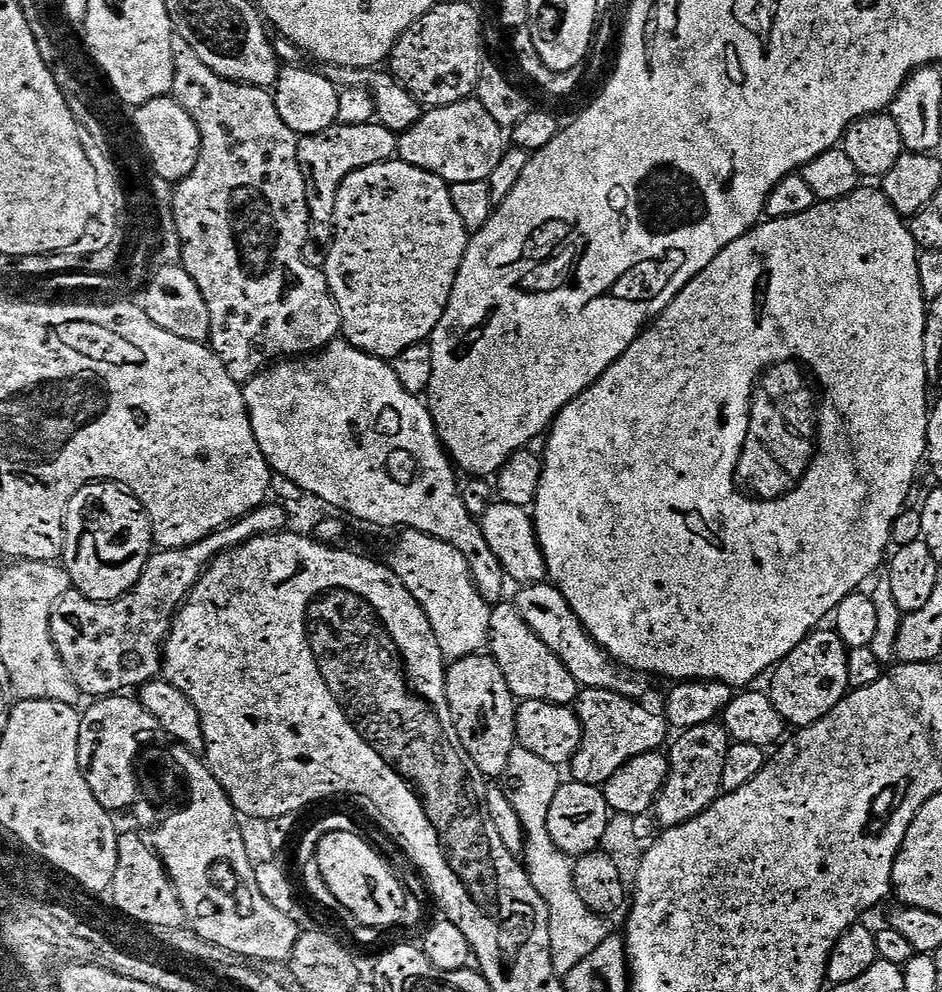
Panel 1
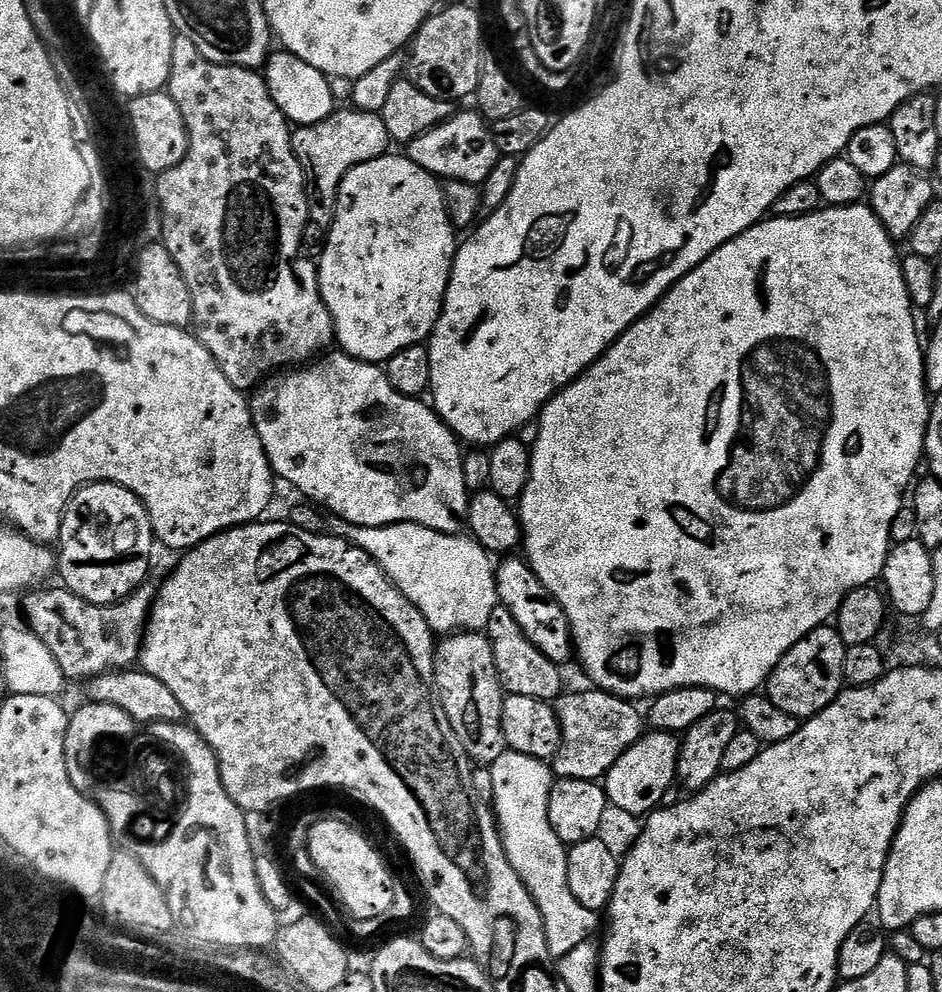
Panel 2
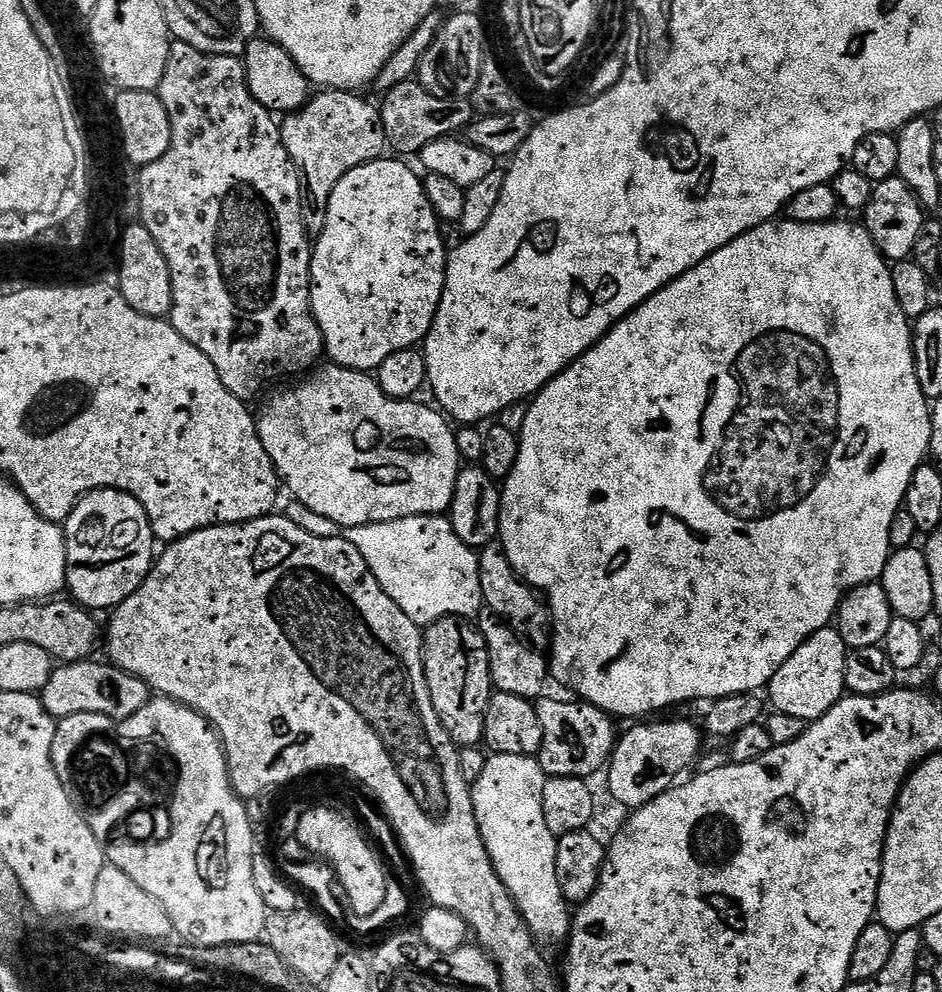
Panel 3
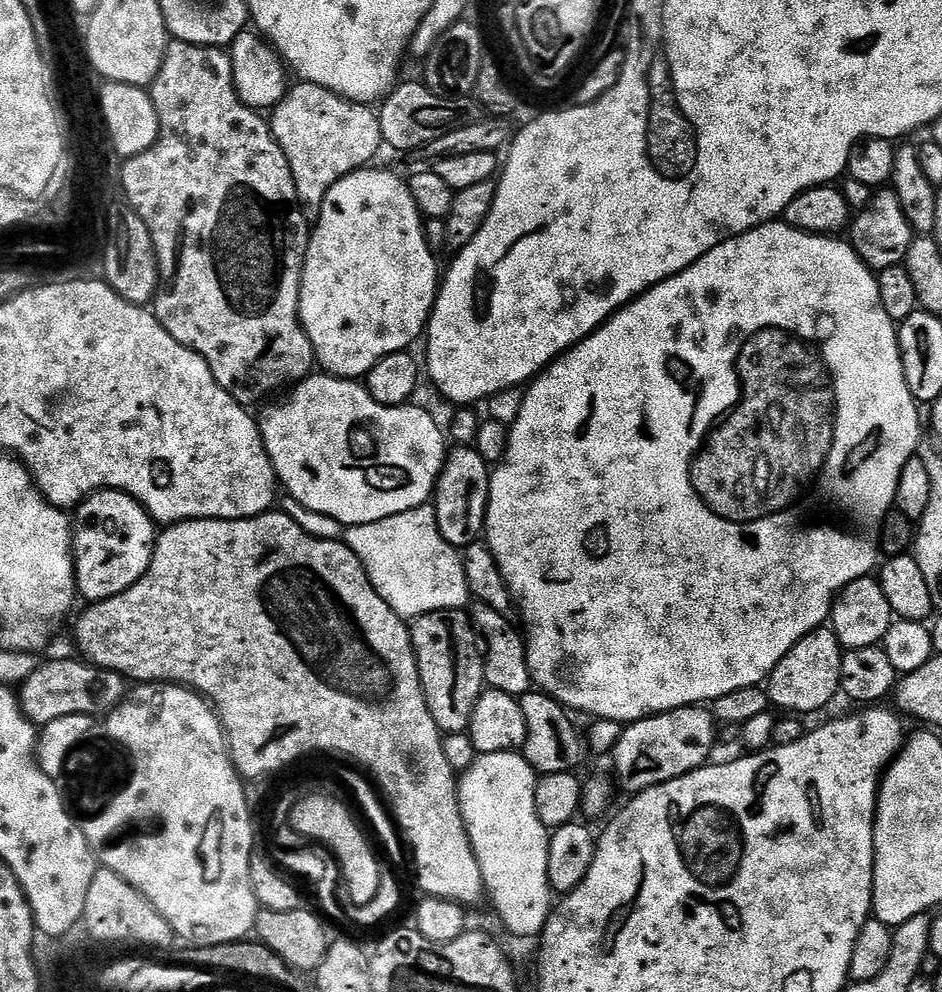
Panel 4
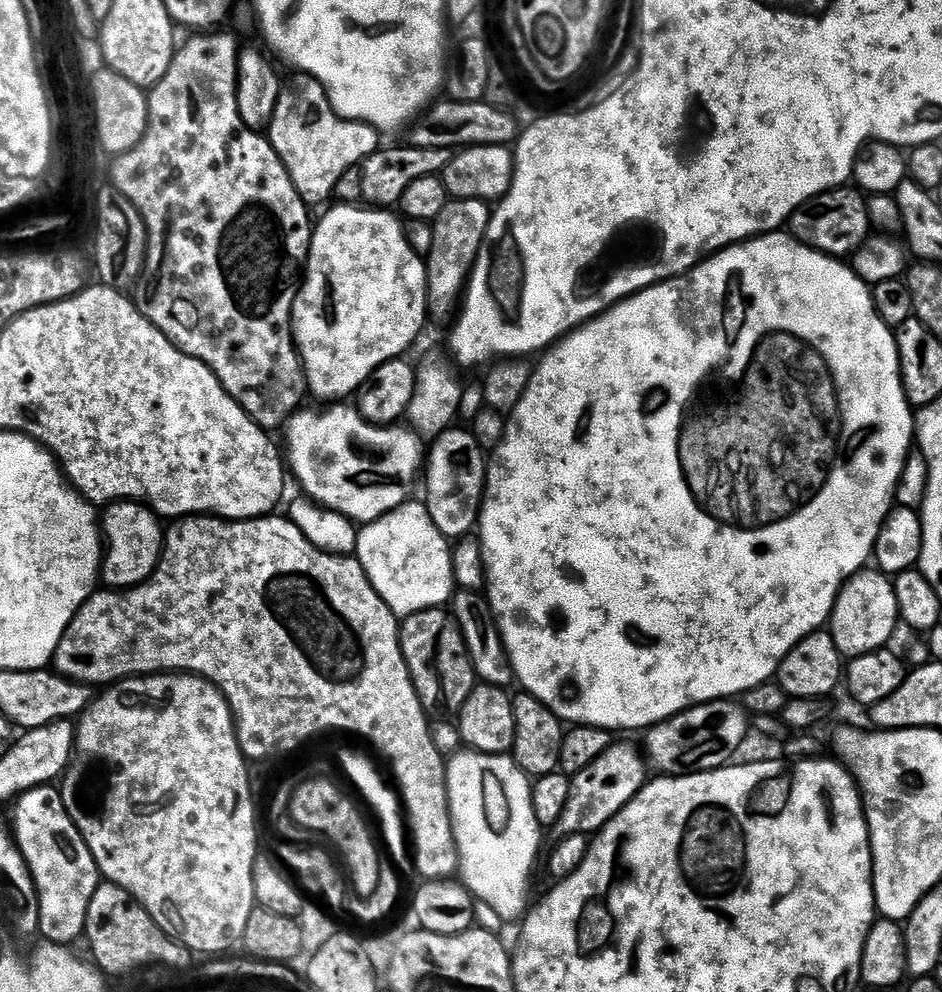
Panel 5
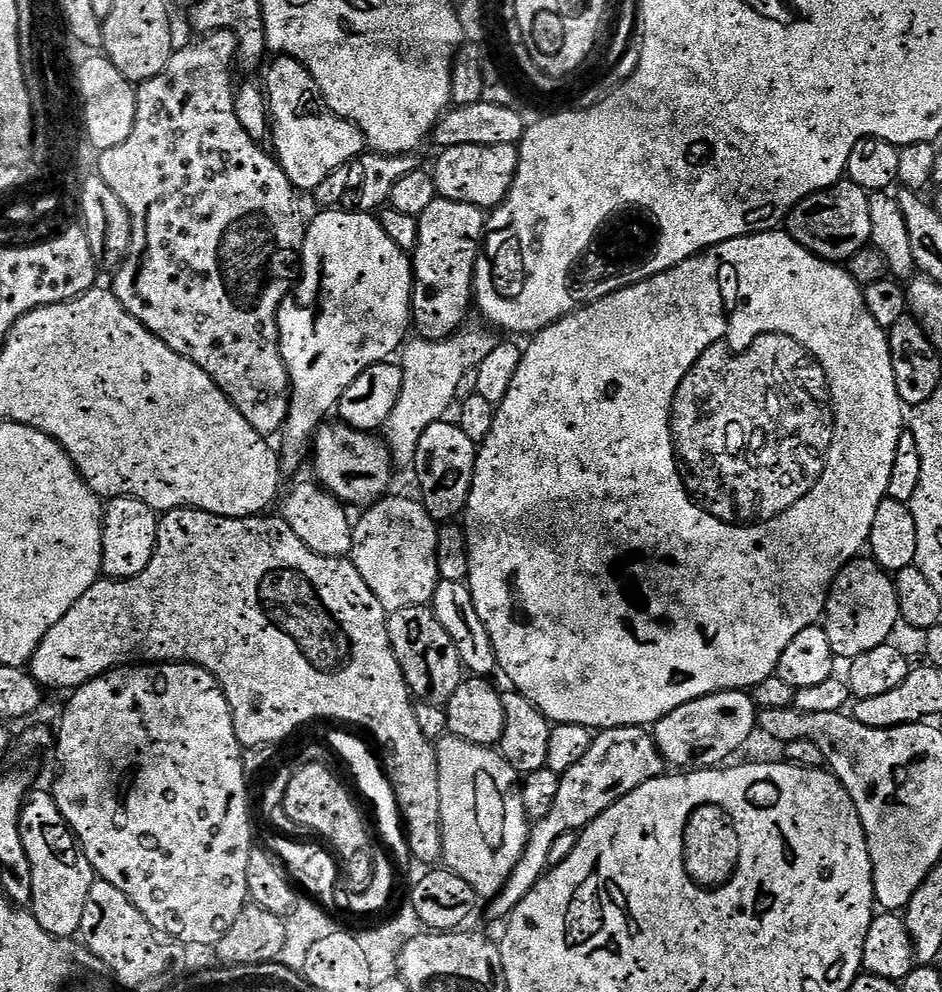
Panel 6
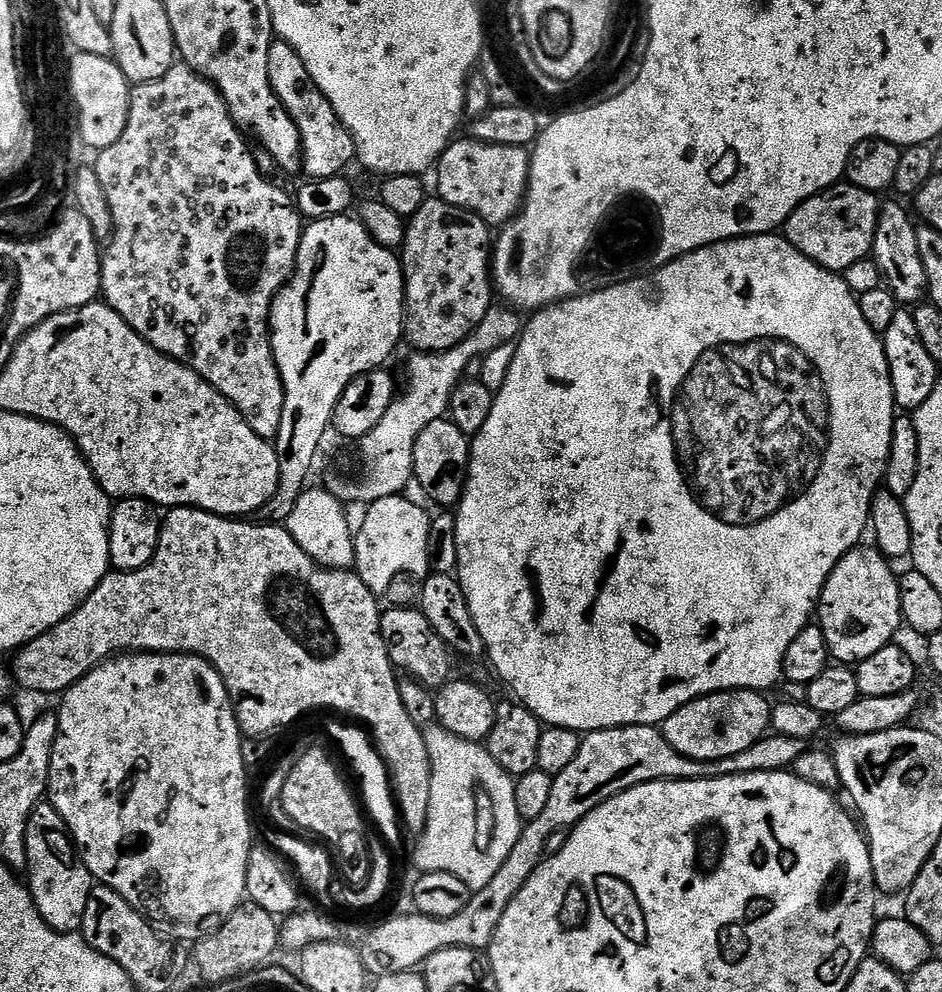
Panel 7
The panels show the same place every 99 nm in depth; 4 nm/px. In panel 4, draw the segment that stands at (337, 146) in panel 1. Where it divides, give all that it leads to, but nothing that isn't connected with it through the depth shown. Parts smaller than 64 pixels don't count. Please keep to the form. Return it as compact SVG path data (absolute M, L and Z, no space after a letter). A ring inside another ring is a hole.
M296 82L271 109L272 133L290 162L294 186L301 205L319 210L330 186L343 176L371 165L384 144L380 118L375 107L345 100L317 84Z

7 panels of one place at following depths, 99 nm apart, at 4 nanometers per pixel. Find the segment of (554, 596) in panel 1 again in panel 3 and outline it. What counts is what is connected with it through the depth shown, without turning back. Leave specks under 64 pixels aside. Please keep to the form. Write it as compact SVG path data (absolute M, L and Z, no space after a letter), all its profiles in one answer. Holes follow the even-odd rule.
M499 543L488 544L478 552L478 580L482 582L484 608L506 621L518 635L527 640L533 648L544 650L552 639L552 621L548 605L537 589L530 587L510 566L503 548Z

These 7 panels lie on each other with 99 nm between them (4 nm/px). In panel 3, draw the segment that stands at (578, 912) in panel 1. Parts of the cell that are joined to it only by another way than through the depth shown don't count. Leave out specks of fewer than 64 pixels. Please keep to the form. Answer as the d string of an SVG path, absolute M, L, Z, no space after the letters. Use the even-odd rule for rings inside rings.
M497 752L487 757L485 770L482 771L482 776L478 778L476 784L471 785L471 789L480 833L486 842L486 850L492 858L492 865L512 896L513 902L518 906L521 918L532 932L533 940L541 949L549 950L548 948L554 947L555 944L563 945L567 941L568 933L572 931L573 913L570 911L570 903L562 894L558 871L555 870L558 837L552 833L550 826L546 826L542 810L545 779L537 757Z

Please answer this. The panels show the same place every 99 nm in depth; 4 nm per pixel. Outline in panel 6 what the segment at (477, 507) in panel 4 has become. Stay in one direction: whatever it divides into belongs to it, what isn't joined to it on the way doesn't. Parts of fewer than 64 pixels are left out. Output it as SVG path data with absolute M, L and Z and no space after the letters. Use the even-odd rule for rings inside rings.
M442 419L432 424L422 434L416 451L414 473L420 483L419 499L424 509L437 522L452 522L468 507L470 490L474 482L474 466L478 445L466 434L462 434L459 424ZM449 423L449 424L448 424Z

